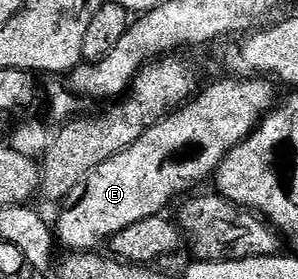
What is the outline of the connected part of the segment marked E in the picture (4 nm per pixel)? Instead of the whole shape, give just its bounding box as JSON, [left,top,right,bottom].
[55,76,278,252]

